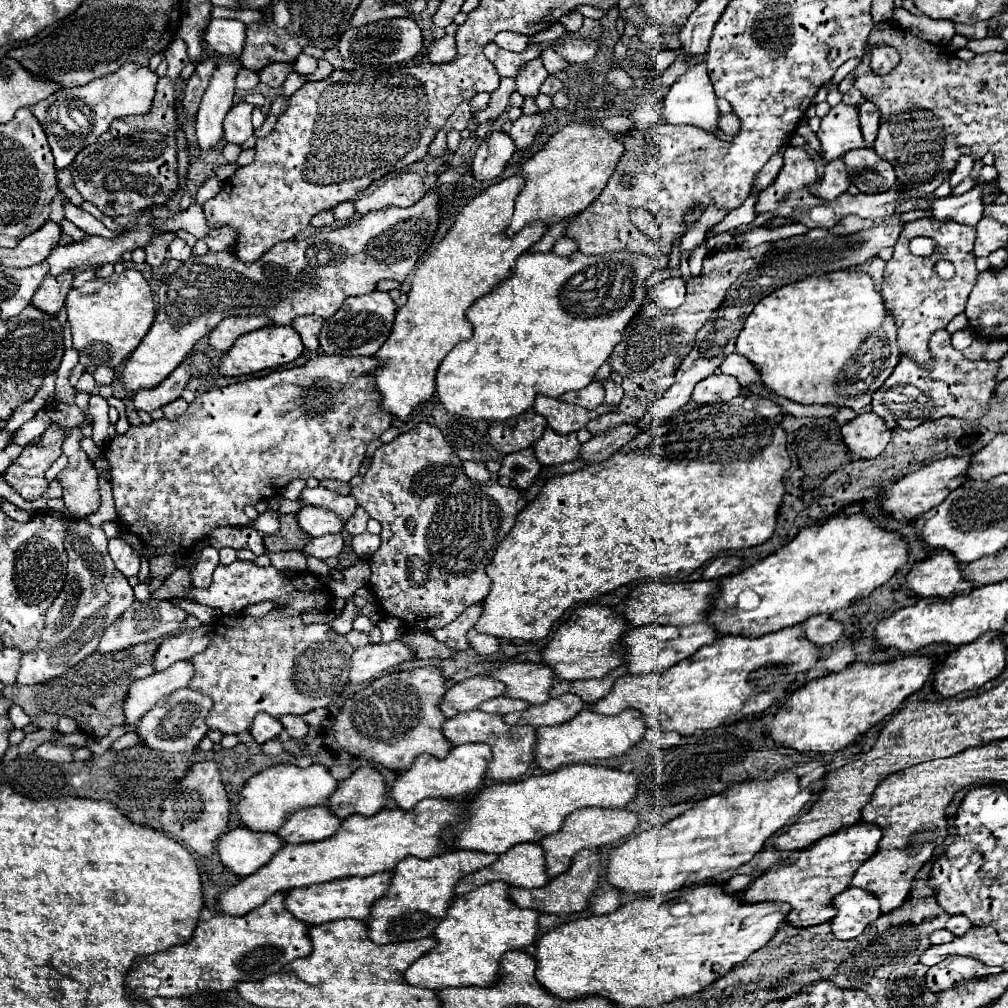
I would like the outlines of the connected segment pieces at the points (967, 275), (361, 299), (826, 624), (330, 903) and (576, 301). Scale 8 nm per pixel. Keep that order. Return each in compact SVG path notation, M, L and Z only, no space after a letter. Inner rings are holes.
M922 218L904 224L904 232L894 246L894 256L884 266L884 286L880 296L884 300L886 310L894 318L898 328L898 348L902 356L908 356L916 364L926 364L932 356L928 352L928 340L936 330L946 328L946 324L964 312L968 294L976 284L978 270L972 256L972 244L976 238L976 228L968 228L966 224L956 222L940 222L932 218ZM916 236L926 236L936 242L936 250L928 258L912 256L908 244ZM938 260L950 260L956 266L956 274L952 280L940 280L932 270Z
M374 290L366 296L350 296L344 300L342 308L330 316L322 330L320 330L320 348L324 354L336 354L336 356L372 356L378 352L378 348L386 342L392 318L396 312L396 304L386 292Z
M810 616L804 622L806 638L814 644L830 644L836 642L844 634L844 624L830 618L830 616Z
M382 872L382 874L368 876L368 878L340 878L340 880L332 880L332 882L318 884L318 886L292 888L286 896L286 908L298 920L310 926L332 922L332 920L346 920L346 918L366 920L370 916L374 902L388 892L390 882L392 882L392 872Z
M554 252L522 254L516 260L514 276L468 308L466 318L474 326L474 336L456 344L438 366L438 402L450 414L496 422L530 410L536 394L560 398L564 392L584 388L622 340L624 328L646 296L644 280L652 272L654 264L648 256L634 256L628 252L600 256L584 256L580 252L574 252L572 256L556 256Z

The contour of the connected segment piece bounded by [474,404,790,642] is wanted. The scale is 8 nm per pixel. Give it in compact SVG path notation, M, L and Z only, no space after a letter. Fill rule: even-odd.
M712 404L712 406L702 406L692 412L682 412L674 418L670 418L664 424L652 426L638 434L632 442L622 446L618 452L614 452L608 460L602 460L600 464L590 464L584 466L578 472L572 474L554 474L548 478L540 494L518 514L516 526L500 548L496 550L494 558L490 560L486 572L492 580L492 590L488 598L482 604L482 616L478 618L478 624L474 630L480 634L490 634L498 636L500 640L522 640L522 642L538 642L548 636L550 626L576 602L596 598L600 594L606 594L618 586L630 584L634 580L644 580L644 578L686 578L692 574L696 568L700 568L704 562L712 560L720 552L728 550L738 550L738 548L748 548L748 546L758 546L764 544L772 534L776 526L776 514L784 496L784 472L790 468L790 454L786 448L786 432L780 428L778 422L766 420L758 416L752 410L744 410L738 404Z

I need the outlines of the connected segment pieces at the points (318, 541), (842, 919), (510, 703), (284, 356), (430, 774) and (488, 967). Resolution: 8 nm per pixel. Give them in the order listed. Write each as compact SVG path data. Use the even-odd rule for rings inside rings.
M326 534L320 538L312 538L304 548L302 554L304 556L316 556L316 558L330 558L330 556L338 556L344 548L344 540L340 534Z
M846 888L834 898L838 914L832 920L832 932L838 940L847 941L860 936L864 928L882 916L880 900L864 888Z
M500 696L500 698L492 698L480 704L480 710L484 712L492 712L492 714L510 714L510 712L518 712L518 710L526 710L530 708L530 704L526 700L514 700L510 696Z
M266 326L266 328L258 328L252 332L246 332L244 336L240 336L234 346L222 356L220 360L220 374L222 376L244 376L244 374L254 374L266 368L274 368L274 366L282 366L288 364L292 360L296 360L302 354L304 346L300 342L298 332L292 326Z
M488 744L454 746L452 752L442 760L422 754L420 760L416 760L410 770L398 776L398 780L392 786L392 796L400 808L412 810L424 798L456 798L470 794L484 782L490 760L492 760L492 750L488 748Z
M488 882L474 892L456 896L448 908L448 916L434 930L438 946L418 958L406 972L404 980L412 986L442 990L448 986L488 986L498 976L500 958L508 950L526 948L536 942L538 916L536 910L518 908L508 898L510 886L502 882Z

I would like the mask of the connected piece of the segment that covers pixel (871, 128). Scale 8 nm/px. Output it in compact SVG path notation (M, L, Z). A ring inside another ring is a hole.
M866 100L866 102L858 104L858 116L860 116L862 136L866 140L866 146L870 148L876 138L876 132L878 132L878 108Z

